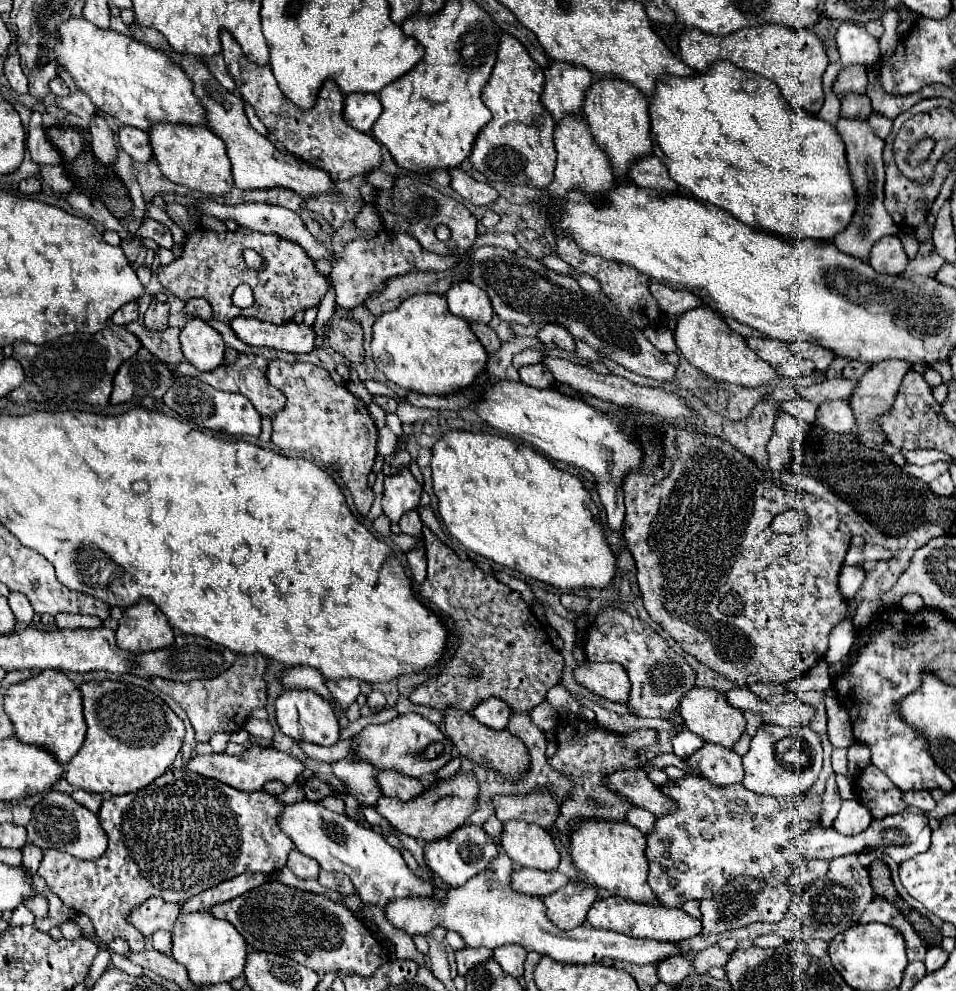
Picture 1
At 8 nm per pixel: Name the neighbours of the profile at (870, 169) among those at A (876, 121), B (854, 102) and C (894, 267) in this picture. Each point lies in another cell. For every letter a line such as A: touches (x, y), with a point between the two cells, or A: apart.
A: touches (873, 132)
B: touches (854, 119)
C: touches (876, 243)

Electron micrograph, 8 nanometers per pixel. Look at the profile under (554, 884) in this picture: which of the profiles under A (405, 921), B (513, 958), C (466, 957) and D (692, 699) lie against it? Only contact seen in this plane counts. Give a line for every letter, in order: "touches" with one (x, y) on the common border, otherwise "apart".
A: touches (518, 891)
B: apart
C: apart
D: apart

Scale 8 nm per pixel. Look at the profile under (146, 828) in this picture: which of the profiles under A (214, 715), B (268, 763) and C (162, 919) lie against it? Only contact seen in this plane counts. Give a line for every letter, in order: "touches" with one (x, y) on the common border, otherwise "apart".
A: apart
B: touches (221, 781)
C: touches (141, 904)

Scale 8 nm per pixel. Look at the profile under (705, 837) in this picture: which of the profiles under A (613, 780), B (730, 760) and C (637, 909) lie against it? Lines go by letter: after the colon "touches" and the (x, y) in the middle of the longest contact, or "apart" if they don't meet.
A: touches (669, 799)
B: touches (715, 784)
C: touches (668, 906)

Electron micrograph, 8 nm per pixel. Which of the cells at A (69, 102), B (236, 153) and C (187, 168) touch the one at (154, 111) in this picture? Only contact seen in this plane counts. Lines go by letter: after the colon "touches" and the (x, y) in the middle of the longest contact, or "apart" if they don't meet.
A: touches (88, 97)
B: touches (179, 67)
C: touches (175, 123)

